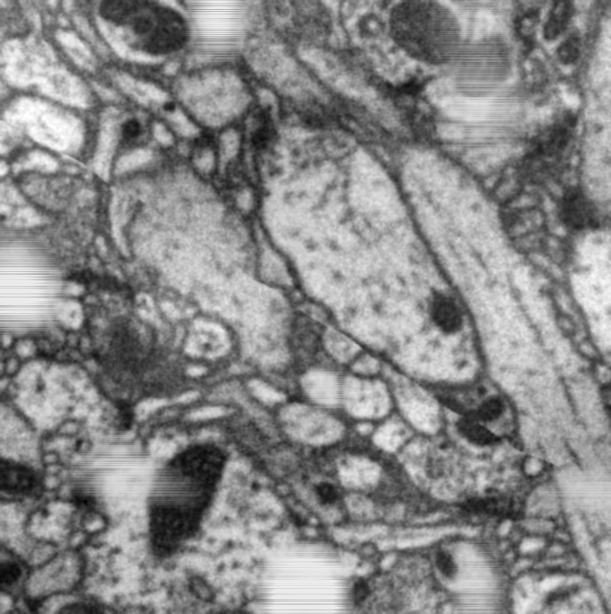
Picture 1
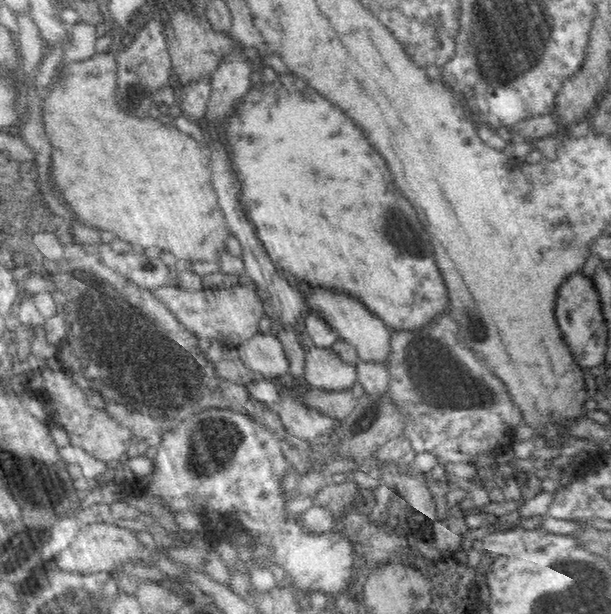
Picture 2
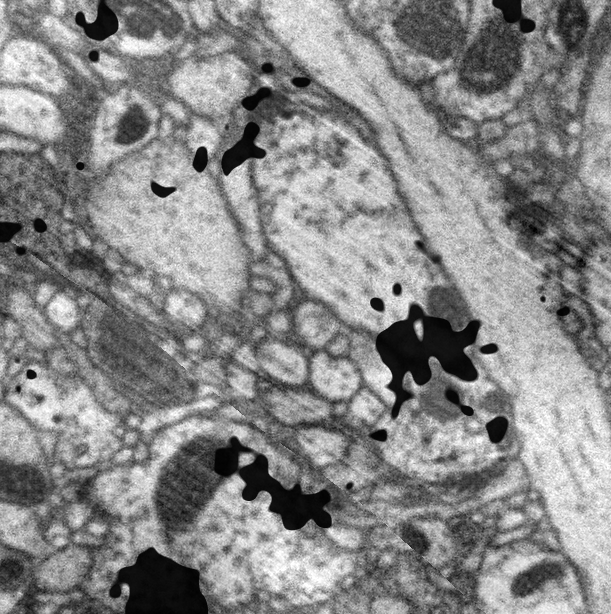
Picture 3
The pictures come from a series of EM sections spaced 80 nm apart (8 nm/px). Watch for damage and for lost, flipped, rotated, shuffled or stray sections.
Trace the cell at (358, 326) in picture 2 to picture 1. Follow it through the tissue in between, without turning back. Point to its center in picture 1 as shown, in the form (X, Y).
(423, 410)

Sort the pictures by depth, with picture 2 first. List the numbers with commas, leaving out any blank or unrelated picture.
2, 3, 1

